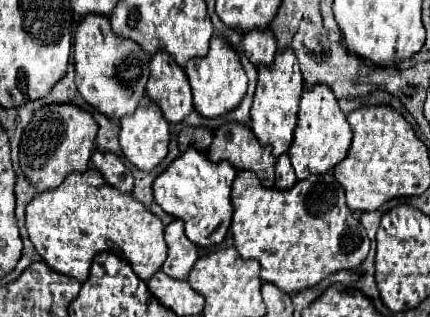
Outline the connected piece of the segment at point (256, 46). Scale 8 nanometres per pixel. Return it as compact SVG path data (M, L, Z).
M251 29L243 33L245 55L255 65L271 65L275 57L275 37L269 29Z

